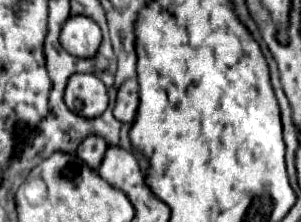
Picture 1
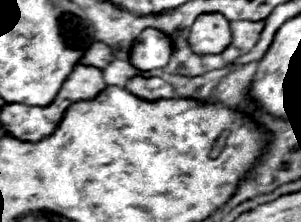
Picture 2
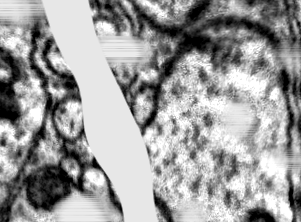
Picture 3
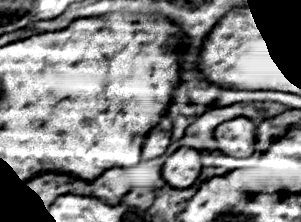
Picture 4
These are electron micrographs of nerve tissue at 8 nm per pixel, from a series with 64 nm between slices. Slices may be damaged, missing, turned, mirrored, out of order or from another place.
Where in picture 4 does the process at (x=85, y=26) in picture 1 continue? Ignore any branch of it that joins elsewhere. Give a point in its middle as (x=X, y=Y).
(x=235, y=138)

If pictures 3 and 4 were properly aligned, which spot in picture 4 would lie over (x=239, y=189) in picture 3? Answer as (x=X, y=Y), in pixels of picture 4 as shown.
(x=38, y=88)

